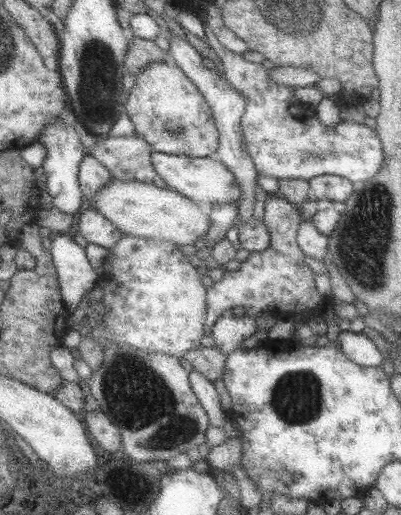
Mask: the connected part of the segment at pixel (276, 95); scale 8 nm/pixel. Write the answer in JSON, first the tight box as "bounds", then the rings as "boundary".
{"bounds":[201,17,384,185],"boundary":[[[202,17],[201,21],[205,26],[205,40],[212,50],[221,58],[226,71],[226,80],[247,98],[247,107],[242,117],[242,134],[246,142],[248,154],[257,170],[258,175],[272,176],[278,179],[306,179],[310,180],[313,176],[336,175],[343,176],[354,185],[362,185],[374,178],[378,171],[382,169],[384,163],[383,146],[376,130],[368,128],[364,124],[354,122],[342,122],[334,126],[334,129],[326,129],[322,122],[318,121],[314,113],[312,121],[310,114],[313,111],[308,105],[298,102],[293,94],[293,87],[276,84],[269,79],[269,65],[246,61],[242,55],[238,55],[228,50],[217,39],[215,32],[207,25],[207,20]]]}

